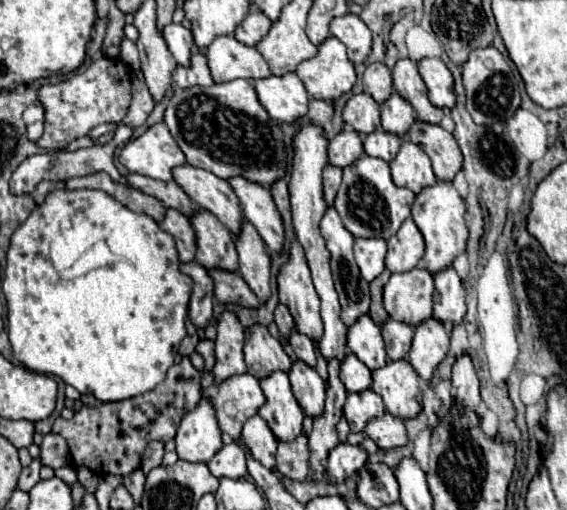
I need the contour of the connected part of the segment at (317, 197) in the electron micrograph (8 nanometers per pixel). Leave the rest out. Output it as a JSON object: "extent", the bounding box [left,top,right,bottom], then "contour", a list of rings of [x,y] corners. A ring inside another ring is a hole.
{"extent":[288,123,346,361],"contour":[[[306,123],[298,129],[298,133],[294,135],[294,157],[292,157],[292,167],[290,167],[290,181],[288,181],[288,193],[290,193],[290,209],[292,209],[292,219],[294,219],[294,231],[298,241],[304,247],[306,253],[306,261],[308,267],[312,271],[312,279],[314,279],[314,287],[320,295],[322,301],[322,321],[324,321],[324,335],[320,339],[320,351],[324,355],[324,359],[330,359],[330,355],[338,357],[340,361],[344,359],[344,343],[346,343],[346,325],[340,321],[340,303],[338,303],[338,295],[332,283],[332,273],[330,273],[330,253],[326,251],[326,241],[320,233],[320,219],[326,213],[326,201],[324,201],[324,193],[322,193],[322,169],[328,163],[328,155],[326,155],[326,147],[328,147],[328,139],[322,135],[322,127],[314,125],[314,123]]]}

